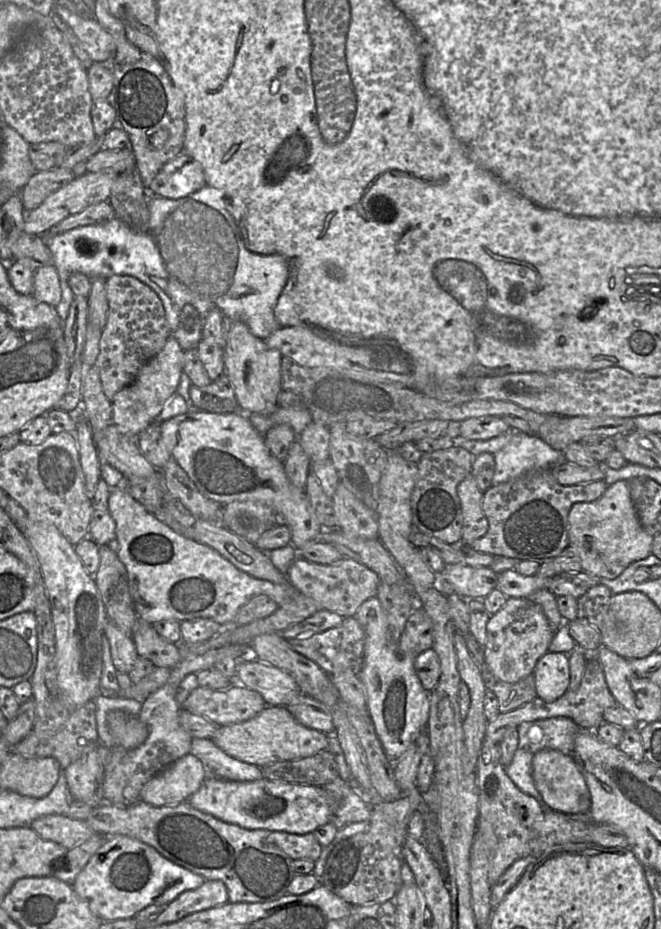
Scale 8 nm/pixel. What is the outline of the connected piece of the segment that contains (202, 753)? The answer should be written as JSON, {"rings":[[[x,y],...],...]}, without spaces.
{"rings":[[[193,738],[190,754],[200,759],[208,771],[208,776],[232,781],[263,779],[261,768],[228,755],[210,738]]]}

